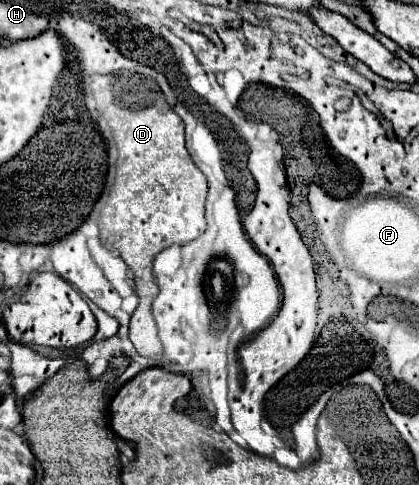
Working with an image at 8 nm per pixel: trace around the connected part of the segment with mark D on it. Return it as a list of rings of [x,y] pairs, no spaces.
[[[121,71],[113,75],[97,75],[93,87],[97,107],[113,129],[119,149],[115,183],[107,205],[99,215],[101,241],[107,249],[115,249],[135,271],[139,307],[129,323],[131,343],[141,357],[161,359],[163,345],[151,315],[151,303],[159,293],[151,271],[153,259],[159,251],[171,245],[189,243],[205,231],[207,179],[187,153],[183,121],[171,109],[155,79]]]

